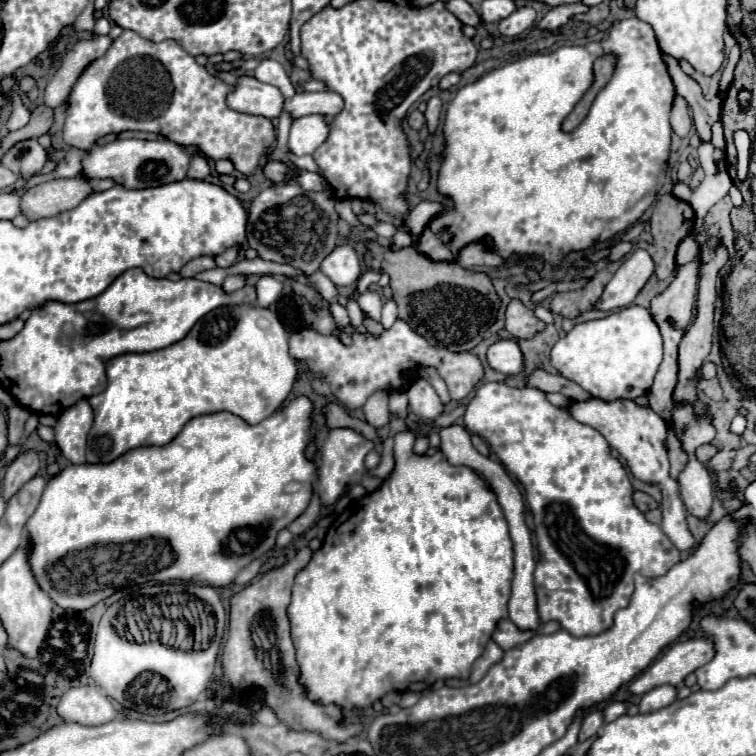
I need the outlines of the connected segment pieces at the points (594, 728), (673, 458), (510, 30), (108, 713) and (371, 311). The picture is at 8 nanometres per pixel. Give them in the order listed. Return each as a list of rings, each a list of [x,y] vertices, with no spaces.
[[[590,711],[584,721],[582,721],[582,727],[580,727],[580,733],[578,733],[578,741],[586,741],[590,737],[594,737],[598,733],[598,729],[602,727],[602,711]]]
[[[668,431],[668,443],[666,443],[668,447],[670,447],[670,477],[672,479],[676,479],[678,477],[678,473],[684,469],[684,463],[688,461],[688,457],[686,457],[686,453],[680,449],[680,441],[676,439],[676,435],[674,435],[674,431]]]
[[[522,7],[522,9],[514,11],[510,17],[502,19],[498,23],[498,29],[502,35],[514,37],[514,35],[520,35],[526,29],[530,29],[534,23],[536,23],[536,11],[532,7]]]
[[[74,687],[64,693],[58,703],[58,715],[64,721],[80,725],[100,725],[116,717],[116,709],[110,699],[98,691],[98,687]]]
[[[366,291],[362,297],[360,297],[360,309],[370,315],[374,321],[380,323],[380,311],[382,311],[382,301],[380,301],[380,295],[376,291]]]

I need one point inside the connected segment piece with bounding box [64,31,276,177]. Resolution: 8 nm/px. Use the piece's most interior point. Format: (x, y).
(130, 88)

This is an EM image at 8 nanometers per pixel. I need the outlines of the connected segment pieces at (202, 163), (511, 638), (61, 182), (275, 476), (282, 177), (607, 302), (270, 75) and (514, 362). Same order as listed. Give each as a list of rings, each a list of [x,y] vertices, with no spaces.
[[[194,155],[190,169],[188,169],[188,179],[198,179],[198,181],[206,181],[210,177],[210,167],[208,161],[202,155]]]
[[[502,619],[498,623],[492,639],[494,639],[494,643],[498,643],[500,649],[508,651],[508,649],[512,649],[512,647],[516,647],[520,643],[526,643],[534,635],[536,635],[536,631],[532,631],[532,629],[520,629],[510,619]]]
[[[70,177],[70,179],[50,179],[36,187],[30,187],[22,195],[22,213],[30,219],[54,217],[62,211],[74,209],[80,201],[92,195],[94,189],[86,177]]]
[[[298,397],[258,425],[248,425],[240,417],[226,413],[226,411],[212,413],[212,415],[200,415],[200,417],[190,419],[186,423],[186,427],[166,445],[136,447],[136,449],[126,451],[124,455],[120,455],[118,459],[114,459],[110,463],[68,465],[66,469],[62,469],[58,475],[54,475],[48,481],[38,509],[26,523],[28,547],[30,547],[28,565],[34,573],[38,587],[42,591],[46,591],[50,595],[50,599],[64,611],[82,613],[82,611],[94,607],[96,603],[104,601],[106,597],[114,595],[122,587],[142,585],[142,583],[150,583],[150,581],[162,583],[162,581],[180,579],[180,581],[206,583],[212,587],[230,585],[234,581],[236,573],[240,571],[240,567],[246,567],[252,559],[258,559],[260,555],[270,551],[274,547],[276,533],[280,529],[288,527],[288,523],[292,523],[292,519],[296,519],[296,515],[300,515],[300,511],[304,511],[304,507],[308,507],[308,499],[312,497],[312,487],[318,477],[316,465],[304,457],[304,447],[310,441],[310,413],[312,413],[312,403],[306,397]]]
[[[268,161],[264,167],[264,175],[274,183],[284,183],[288,177],[288,163],[284,161]]]
[[[644,249],[634,251],[614,273],[612,281],[606,285],[600,301],[596,303],[596,309],[612,311],[628,307],[638,295],[638,291],[646,285],[652,273],[654,273],[654,261],[648,255],[648,251]]]
[[[264,59],[258,67],[256,67],[256,73],[254,73],[256,79],[260,79],[262,83],[270,83],[274,87],[278,87],[286,99],[292,99],[296,95],[296,87],[292,85],[288,73],[284,71],[284,67],[278,63],[278,61],[272,61],[272,59]]]
[[[500,339],[494,345],[490,345],[486,351],[486,359],[492,369],[504,375],[516,375],[524,369],[520,347],[512,339]]]

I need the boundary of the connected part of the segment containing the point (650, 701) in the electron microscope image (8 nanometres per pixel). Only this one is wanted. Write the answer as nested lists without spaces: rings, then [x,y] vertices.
[[[662,685],[644,693],[638,707],[640,707],[640,713],[652,713],[670,705],[674,699],[676,699],[676,689],[672,685]]]

